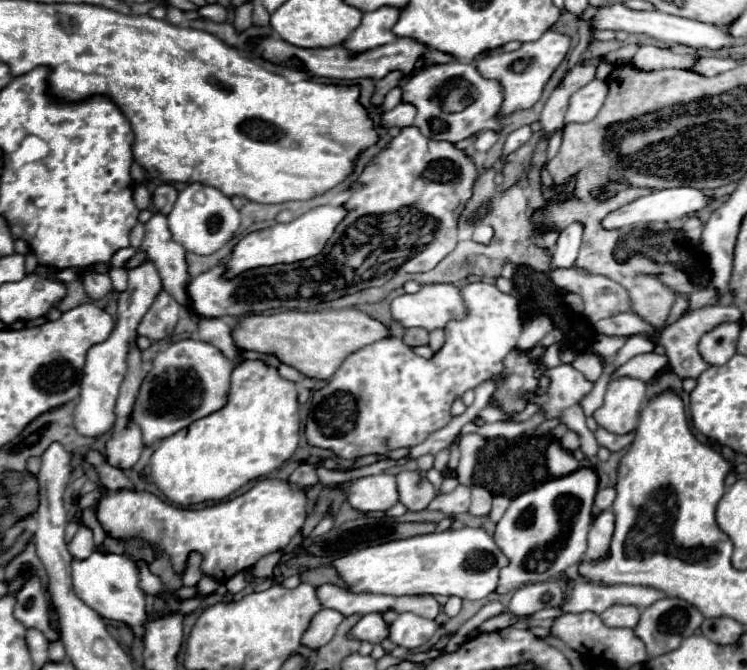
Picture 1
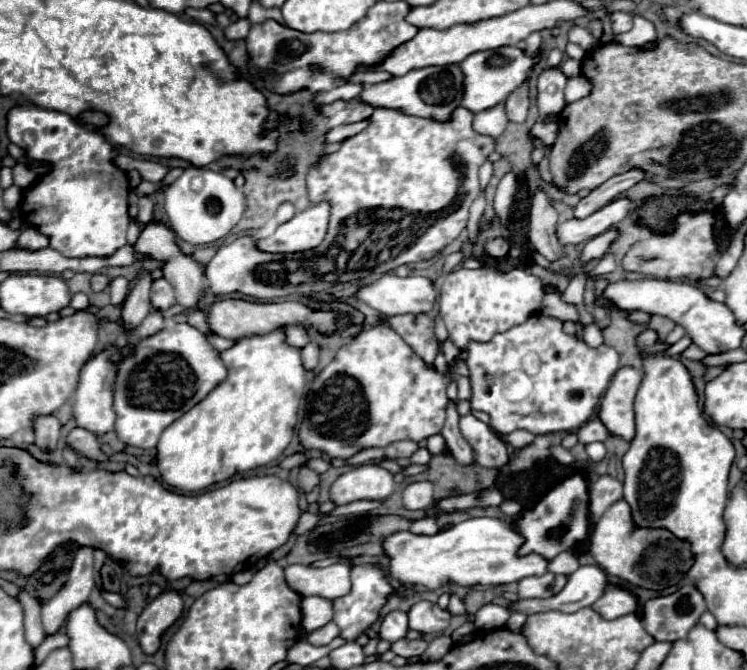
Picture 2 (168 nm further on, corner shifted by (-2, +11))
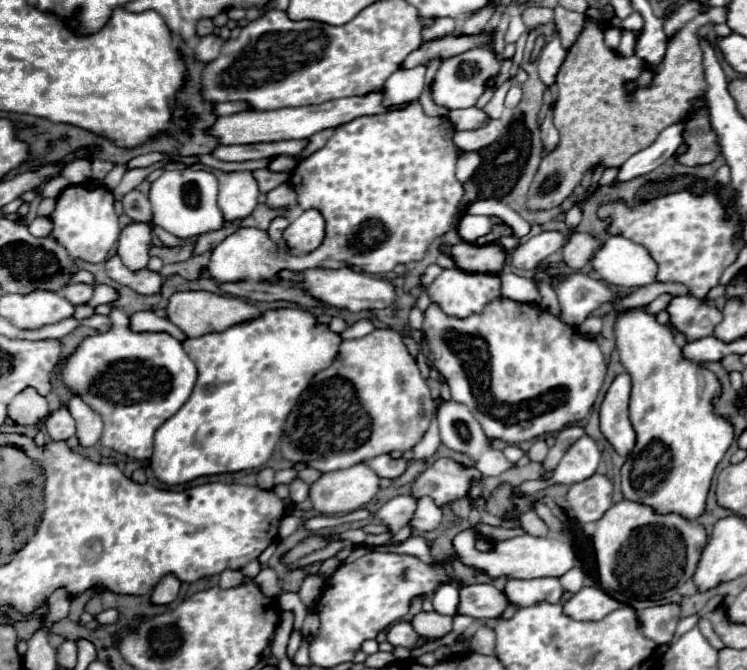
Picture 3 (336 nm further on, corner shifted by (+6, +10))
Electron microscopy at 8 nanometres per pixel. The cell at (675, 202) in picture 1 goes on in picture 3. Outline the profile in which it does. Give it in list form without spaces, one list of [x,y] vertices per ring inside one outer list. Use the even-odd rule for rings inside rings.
[[[549,231],[549,233],[539,233],[535,237],[529,237],[525,243],[521,243],[513,255],[511,255],[511,263],[517,269],[535,269],[547,255],[551,255],[553,251],[561,249],[565,243],[565,237],[557,231]]]

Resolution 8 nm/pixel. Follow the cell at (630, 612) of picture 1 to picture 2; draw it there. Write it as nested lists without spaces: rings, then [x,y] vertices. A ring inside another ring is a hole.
[[[611,586],[591,608],[595,612],[599,612],[603,618],[613,620],[613,618],[625,616],[629,612],[637,612],[639,602],[629,590],[619,588],[619,586]]]

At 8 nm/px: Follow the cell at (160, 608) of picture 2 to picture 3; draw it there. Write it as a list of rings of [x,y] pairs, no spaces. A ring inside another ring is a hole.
[[[165,575],[159,585],[153,589],[153,595],[151,595],[151,601],[153,603],[169,603],[169,601],[175,601],[177,593],[179,593],[179,587],[181,587],[181,581],[173,575]]]

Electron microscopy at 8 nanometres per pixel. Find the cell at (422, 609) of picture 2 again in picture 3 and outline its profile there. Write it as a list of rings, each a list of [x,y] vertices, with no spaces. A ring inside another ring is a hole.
[[[421,611],[419,615],[415,615],[415,619],[411,621],[413,629],[421,635],[421,637],[427,637],[427,639],[439,639],[443,635],[447,635],[451,631],[451,625],[453,625],[453,617],[447,617],[447,615],[441,615],[437,611],[431,611],[431,613],[425,613]]]

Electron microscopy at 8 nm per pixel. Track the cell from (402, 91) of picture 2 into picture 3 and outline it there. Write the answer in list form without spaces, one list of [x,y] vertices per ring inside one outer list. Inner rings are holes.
[[[369,93],[365,97],[343,97],[343,99],[333,99],[333,101],[325,101],[321,105],[309,105],[309,107],[287,107],[287,109],[275,109],[275,111],[239,111],[233,115],[217,117],[217,121],[207,129],[207,133],[217,137],[219,145],[309,139],[317,131],[339,127],[363,115],[375,115],[375,113],[387,111],[381,105],[381,101],[383,101],[383,93]]]

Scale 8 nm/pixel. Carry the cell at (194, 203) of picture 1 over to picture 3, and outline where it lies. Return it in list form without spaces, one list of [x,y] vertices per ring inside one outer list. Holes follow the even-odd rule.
[[[203,169],[163,171],[163,175],[151,183],[149,201],[153,211],[153,223],[181,239],[199,237],[225,225],[225,219],[217,207],[217,177]]]

